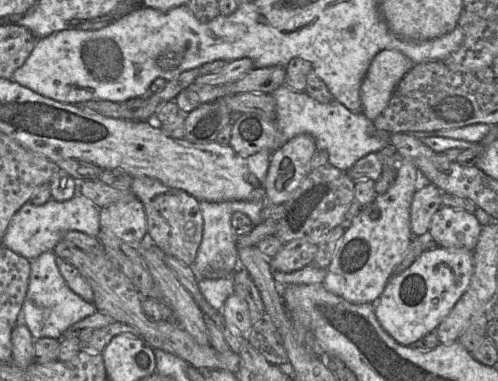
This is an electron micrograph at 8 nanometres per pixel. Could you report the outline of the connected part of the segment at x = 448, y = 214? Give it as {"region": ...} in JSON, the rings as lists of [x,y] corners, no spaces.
{"region":[[[441,206],[433,215],[428,232],[439,247],[473,251],[482,227],[474,214]]]}

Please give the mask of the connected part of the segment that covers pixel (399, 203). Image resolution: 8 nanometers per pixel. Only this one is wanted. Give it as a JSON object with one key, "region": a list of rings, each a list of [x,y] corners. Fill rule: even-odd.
{"region":[[[410,161],[397,164],[398,172],[393,185],[384,194],[378,194],[373,202],[362,207],[353,219],[351,226],[345,230],[344,237],[327,268],[324,288],[353,304],[376,304],[383,293],[395,267],[403,260],[414,235],[410,226],[410,207],[418,185],[430,184],[423,174]]]}

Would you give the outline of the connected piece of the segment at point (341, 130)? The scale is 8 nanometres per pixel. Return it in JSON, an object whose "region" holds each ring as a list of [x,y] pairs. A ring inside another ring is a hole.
{"region":[[[286,84],[271,93],[276,102],[275,124],[284,131],[284,141],[299,134],[310,134],[316,141],[317,150],[328,153],[328,163],[344,172],[369,153],[376,153],[389,143],[389,134],[378,130],[374,121],[363,113],[353,113],[343,104],[334,100],[324,104],[310,97],[305,91],[295,91]]]}

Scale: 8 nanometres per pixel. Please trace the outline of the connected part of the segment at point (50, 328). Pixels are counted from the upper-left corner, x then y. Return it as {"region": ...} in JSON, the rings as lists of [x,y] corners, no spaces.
{"region":[[[47,251],[30,260],[29,284],[21,321],[28,327],[34,339],[50,337],[60,340],[71,325],[97,311],[93,303],[85,301],[68,287],[57,267],[56,257],[53,251]]]}

